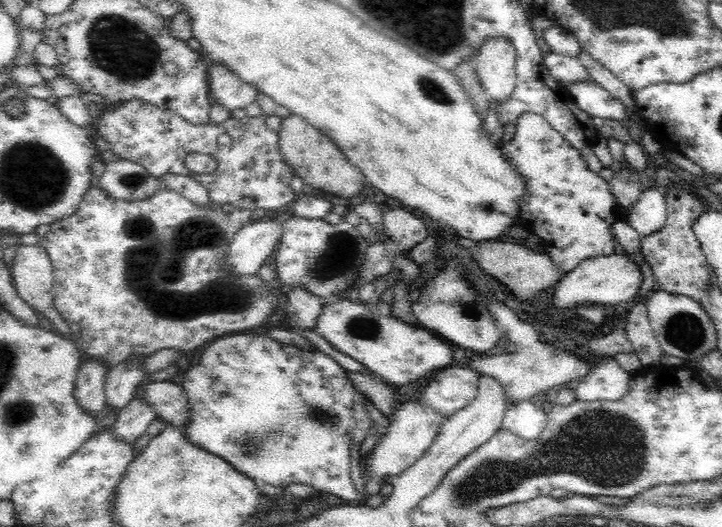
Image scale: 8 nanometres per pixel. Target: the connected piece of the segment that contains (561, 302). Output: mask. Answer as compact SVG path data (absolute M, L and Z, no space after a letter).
M626 253L597 256L583 260L554 284L552 301L559 309L590 304L618 304L636 298L642 284L640 266Z

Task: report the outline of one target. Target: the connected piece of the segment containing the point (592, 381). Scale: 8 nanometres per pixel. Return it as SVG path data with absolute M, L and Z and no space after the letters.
M598 356L598 364L591 368L575 388L580 401L613 401L622 398L629 389L631 374L622 369L614 356Z

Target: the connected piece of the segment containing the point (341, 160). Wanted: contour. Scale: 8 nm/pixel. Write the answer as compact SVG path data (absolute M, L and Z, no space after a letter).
M294 114L284 118L278 134L279 148L284 161L292 167L295 176L302 178L305 184L342 198L352 198L364 188L366 180L359 168L346 159L329 136L308 124L304 118Z

